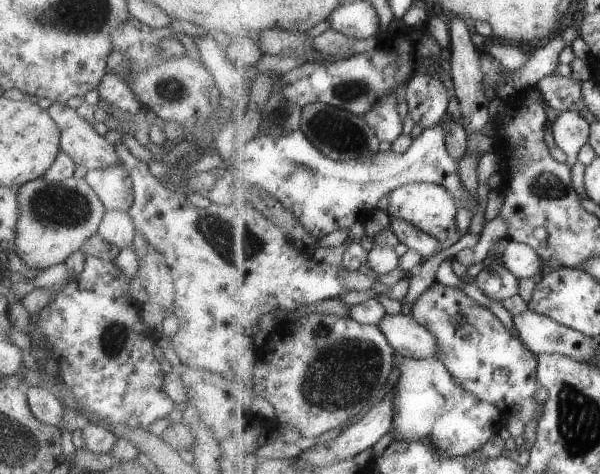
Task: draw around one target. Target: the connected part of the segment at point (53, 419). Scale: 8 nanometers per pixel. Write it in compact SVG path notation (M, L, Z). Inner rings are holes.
M30 386L24 389L27 405L32 414L44 424L58 426L65 407L62 401L43 386Z

